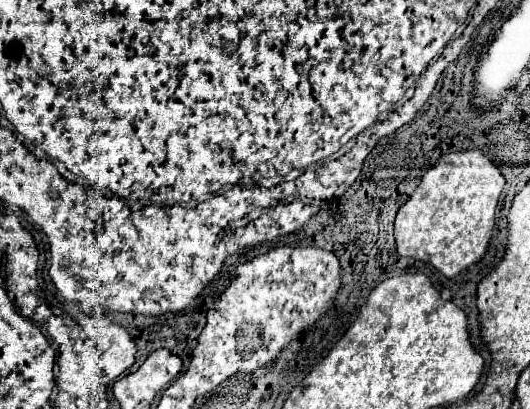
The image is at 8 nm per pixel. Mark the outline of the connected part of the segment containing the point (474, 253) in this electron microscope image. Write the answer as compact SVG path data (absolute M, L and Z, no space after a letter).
M458 151L440 157L438 163L422 177L410 199L398 209L394 225L398 253L434 265L446 277L456 277L472 263L478 263L490 247L496 225L496 205L504 183L506 181L498 167L480 151Z

